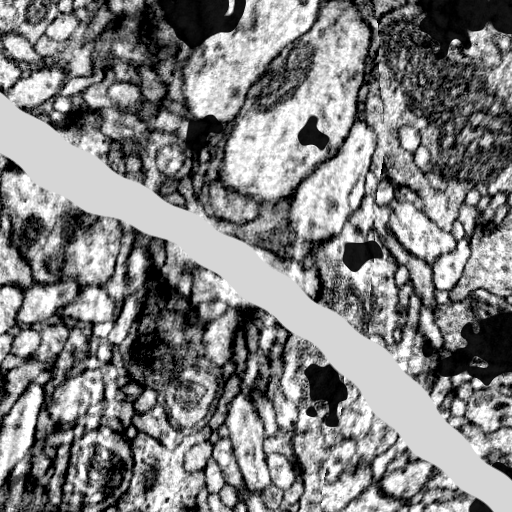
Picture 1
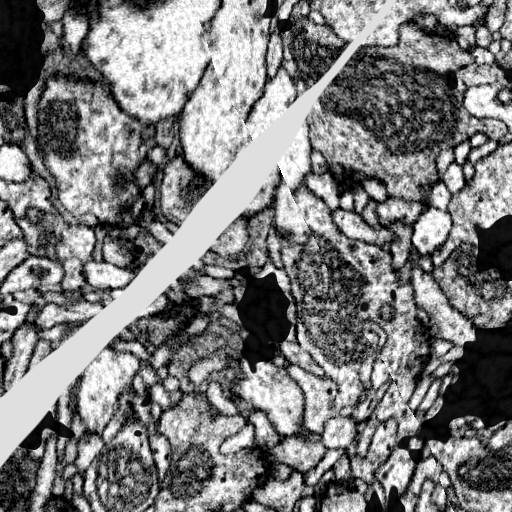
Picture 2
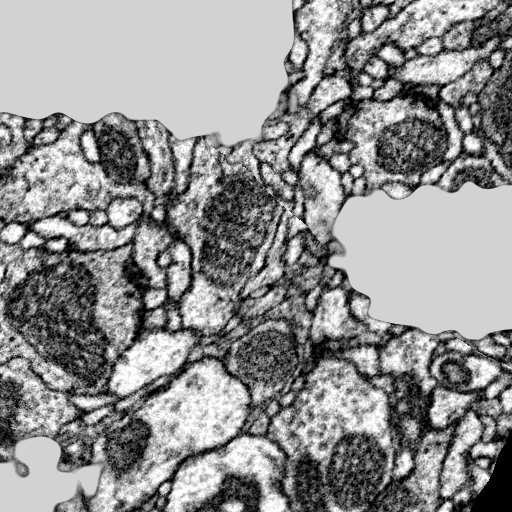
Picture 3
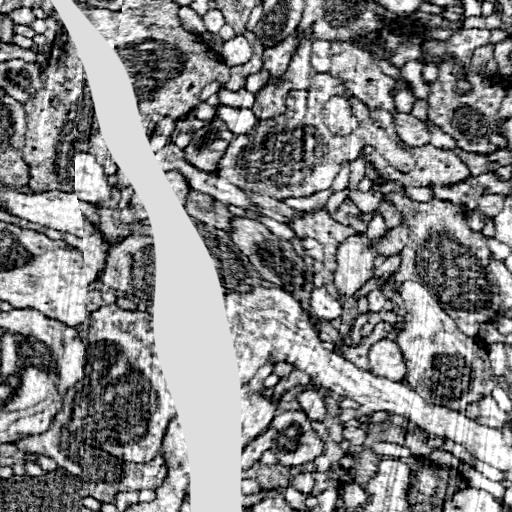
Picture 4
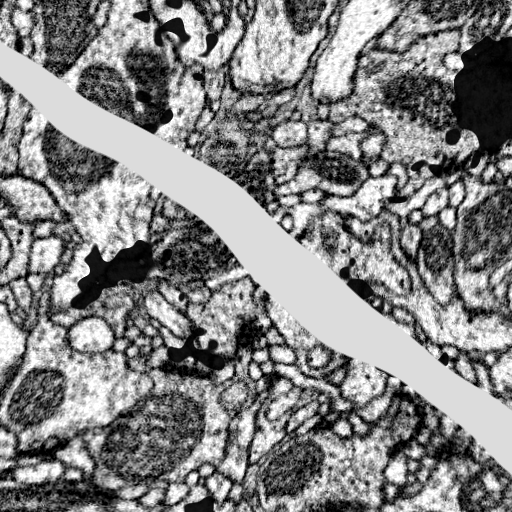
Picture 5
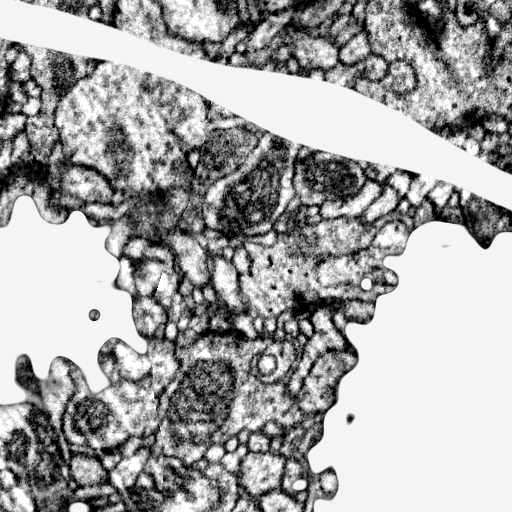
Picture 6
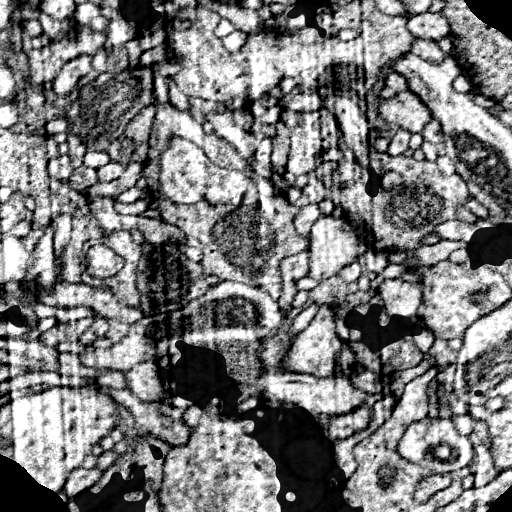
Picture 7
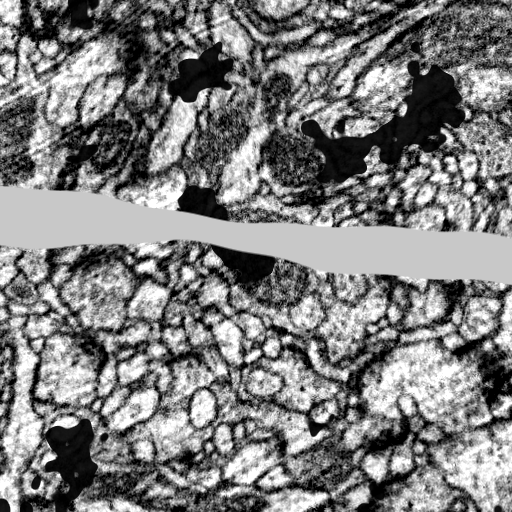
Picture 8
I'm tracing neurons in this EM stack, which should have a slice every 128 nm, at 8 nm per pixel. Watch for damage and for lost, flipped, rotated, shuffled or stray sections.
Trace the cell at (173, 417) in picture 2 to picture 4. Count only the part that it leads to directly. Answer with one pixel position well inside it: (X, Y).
(440, 249)

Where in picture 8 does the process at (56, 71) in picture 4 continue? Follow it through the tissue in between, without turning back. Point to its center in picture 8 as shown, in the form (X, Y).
(500, 151)

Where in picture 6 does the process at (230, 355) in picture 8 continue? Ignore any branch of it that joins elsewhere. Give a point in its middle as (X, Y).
(226, 279)

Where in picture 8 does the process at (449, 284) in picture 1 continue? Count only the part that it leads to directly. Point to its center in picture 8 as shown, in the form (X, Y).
(427, 193)

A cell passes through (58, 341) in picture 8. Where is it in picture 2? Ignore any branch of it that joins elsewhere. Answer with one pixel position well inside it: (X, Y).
(123, 484)

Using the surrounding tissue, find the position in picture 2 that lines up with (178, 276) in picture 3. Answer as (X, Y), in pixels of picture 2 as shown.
(337, 209)

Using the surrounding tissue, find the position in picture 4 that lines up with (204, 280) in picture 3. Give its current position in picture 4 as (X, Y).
(221, 162)

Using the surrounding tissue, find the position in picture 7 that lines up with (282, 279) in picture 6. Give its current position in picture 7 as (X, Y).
(277, 229)

